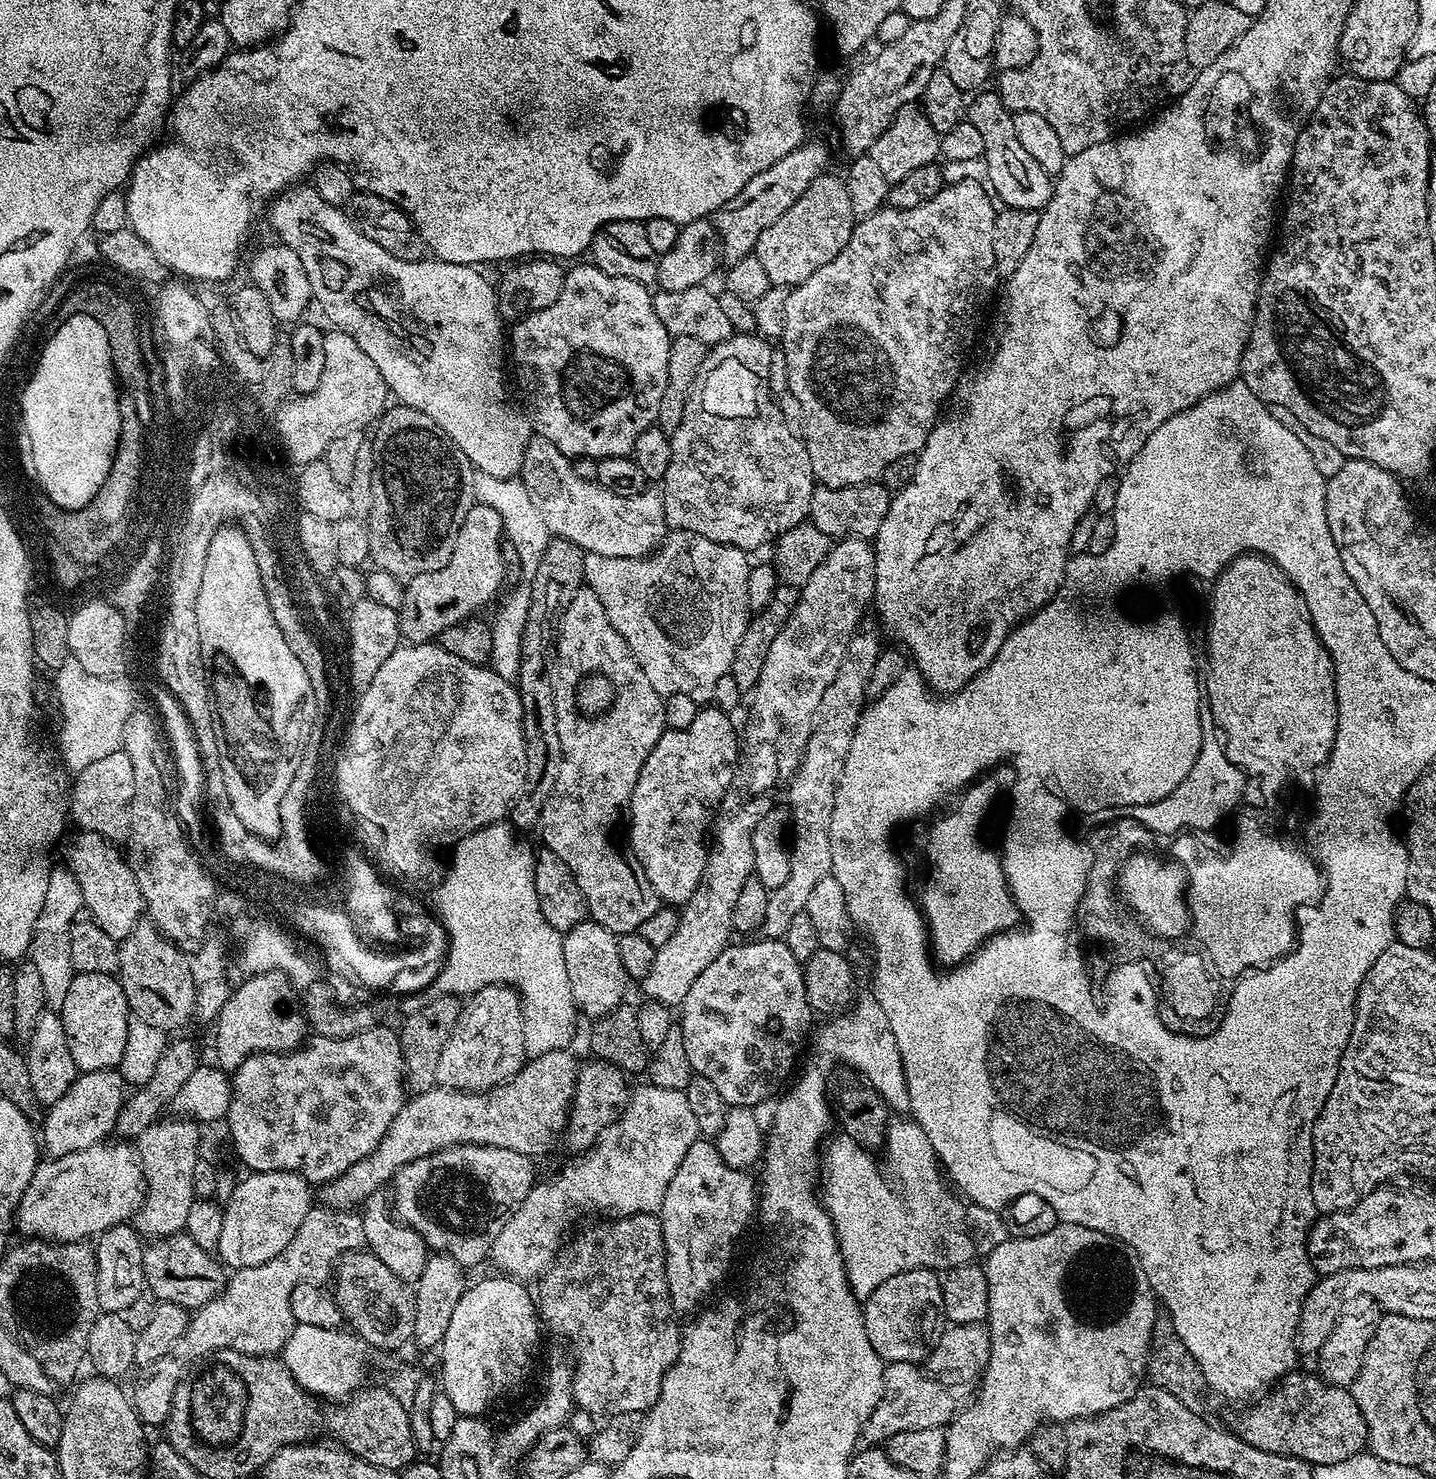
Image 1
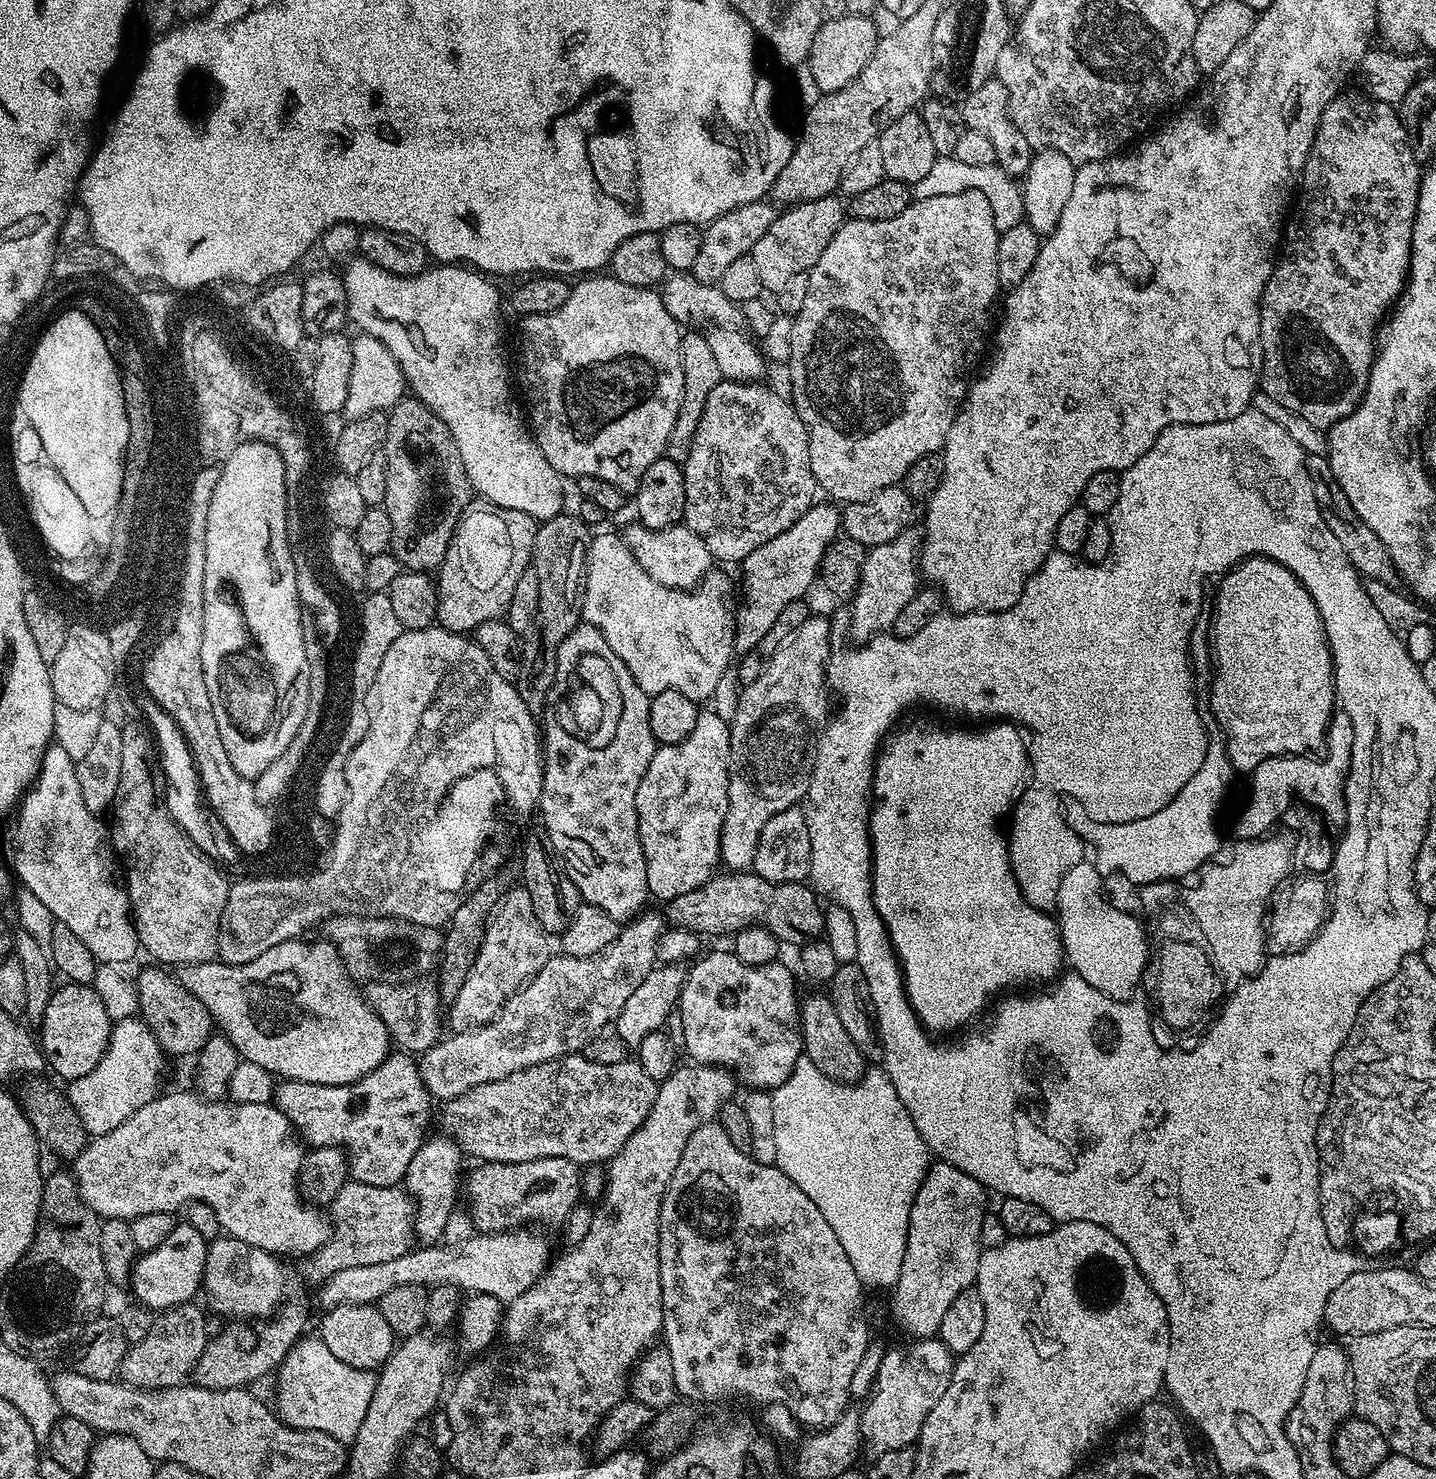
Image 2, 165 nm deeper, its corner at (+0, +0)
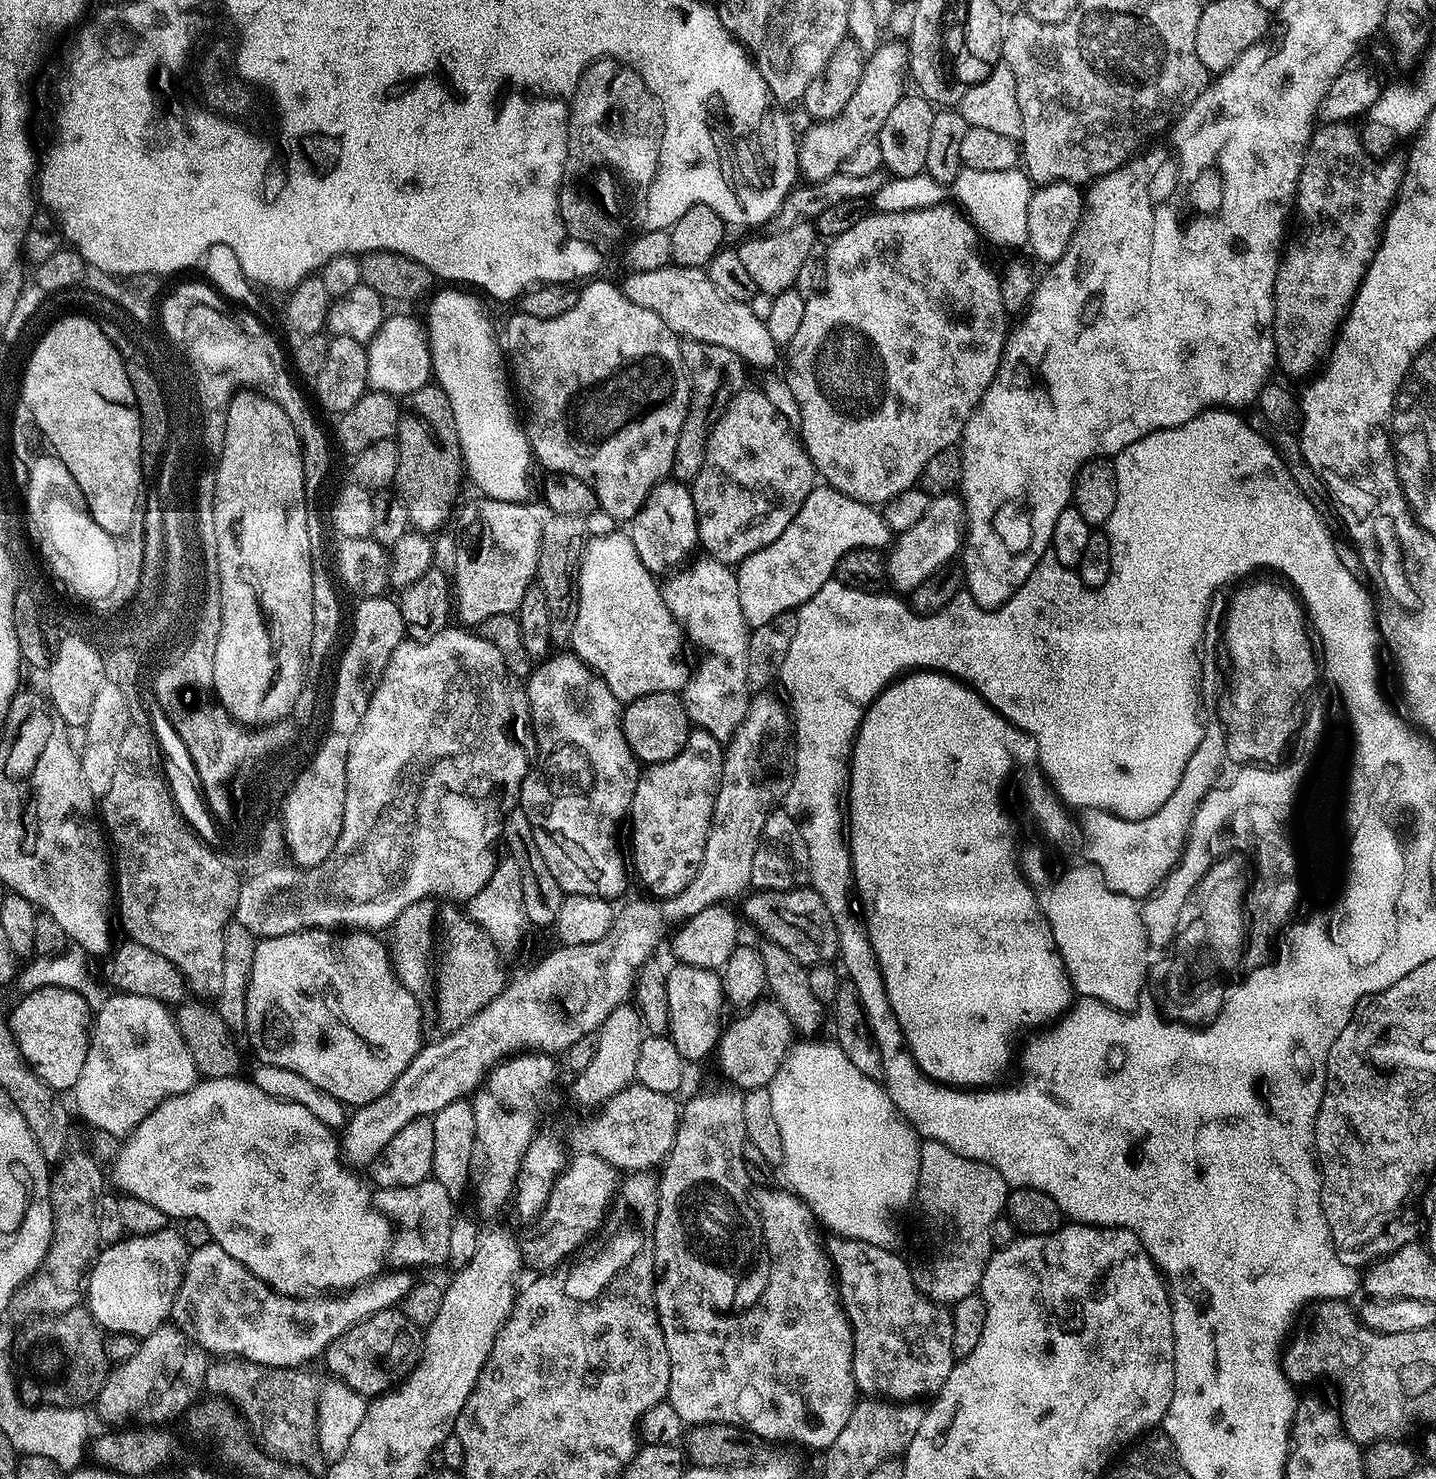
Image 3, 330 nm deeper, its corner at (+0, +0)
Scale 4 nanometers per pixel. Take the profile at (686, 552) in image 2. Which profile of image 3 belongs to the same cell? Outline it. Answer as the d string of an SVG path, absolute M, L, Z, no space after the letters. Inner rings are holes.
M707 554L701 557L701 560L693 559L671 575L662 591L664 604L679 622L687 643L705 652L705 656L694 664L689 682L682 689L684 709L689 721L695 727L714 734L714 738L721 742L728 742L748 714L750 629L746 618L742 618L742 602L738 602L737 573L721 560L713 560Z

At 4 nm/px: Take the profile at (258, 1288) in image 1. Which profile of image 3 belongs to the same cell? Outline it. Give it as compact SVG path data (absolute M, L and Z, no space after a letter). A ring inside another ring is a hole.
M435 1178L401 1188L376 1188L376 1209L394 1225L390 1245L390 1260L397 1269L412 1270L415 1264L444 1264L452 1252L454 1237L452 1204L454 1198Z

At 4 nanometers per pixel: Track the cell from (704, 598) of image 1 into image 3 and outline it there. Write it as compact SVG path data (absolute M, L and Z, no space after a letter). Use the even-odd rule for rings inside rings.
M617 530L614 534L606 536L593 536L584 545L584 561L580 563L580 601L578 602L578 622L574 622L574 634L570 641L570 648L584 663L586 663L598 676L605 680L606 686L622 702L631 702L642 698L646 694L655 692L679 693L689 682L690 664L684 661L684 648L686 649L686 637L680 624L670 614L670 610L664 604L664 594L661 585L656 585L657 577L646 566L642 566L642 558L638 558L638 550L634 550L634 542L631 535Z

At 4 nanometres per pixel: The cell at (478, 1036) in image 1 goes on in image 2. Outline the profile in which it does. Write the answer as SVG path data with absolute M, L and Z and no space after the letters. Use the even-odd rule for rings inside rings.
M523 886L509 888L508 893L500 897L500 902L503 908L500 910L499 916L496 916L496 919L492 921L492 927L488 931L487 944L484 944L483 952L480 953L480 958L476 961L471 979L468 979L467 987L464 987L458 1002L452 1003L447 1009L447 1023L455 1031L465 1032L468 1028L477 1028L483 1024L489 1024L500 1012L503 1004L519 988L523 988L532 977L536 976L538 970L542 970L542 966L546 966L546 962L550 959L550 951L548 952L549 933L542 930L542 926L534 914L534 902L530 902L530 894L525 888Z

